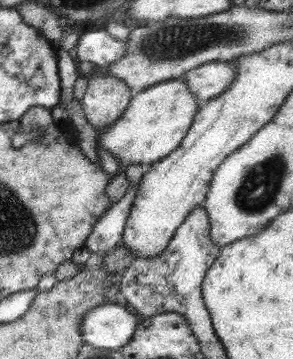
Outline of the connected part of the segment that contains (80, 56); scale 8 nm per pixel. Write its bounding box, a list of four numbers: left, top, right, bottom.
[72,27,124,69]

